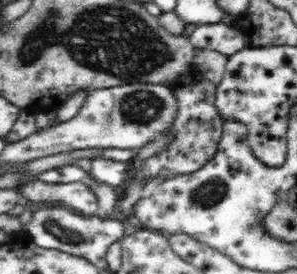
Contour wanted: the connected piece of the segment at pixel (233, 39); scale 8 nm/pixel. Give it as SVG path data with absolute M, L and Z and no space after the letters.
M223 23L198 25L188 39L194 48L209 49L229 58L247 47L242 31Z

